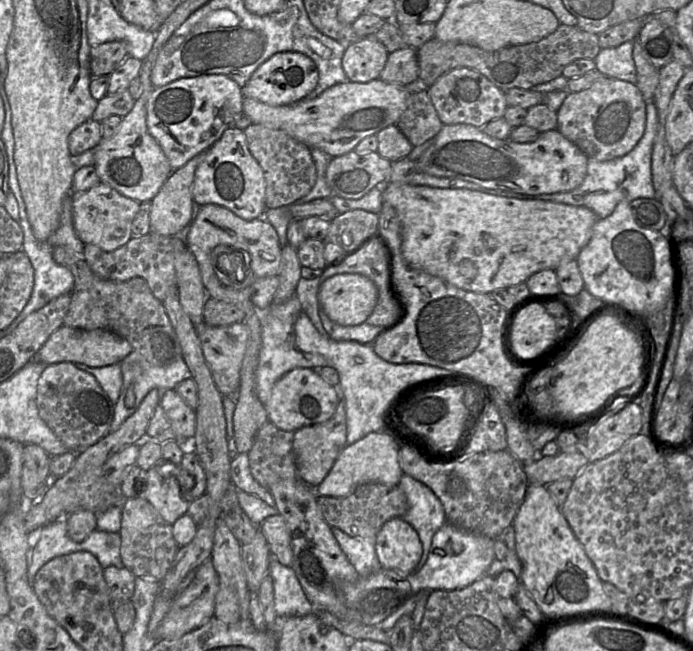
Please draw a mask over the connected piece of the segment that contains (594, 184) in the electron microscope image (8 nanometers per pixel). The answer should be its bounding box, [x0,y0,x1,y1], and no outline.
[411,101,658,219]

